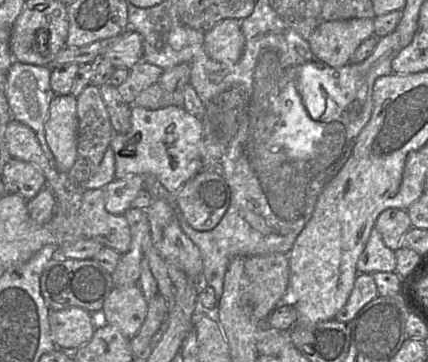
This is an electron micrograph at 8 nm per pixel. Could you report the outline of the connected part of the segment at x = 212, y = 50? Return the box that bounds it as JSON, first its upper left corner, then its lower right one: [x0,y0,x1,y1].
[203,19,245,65]

